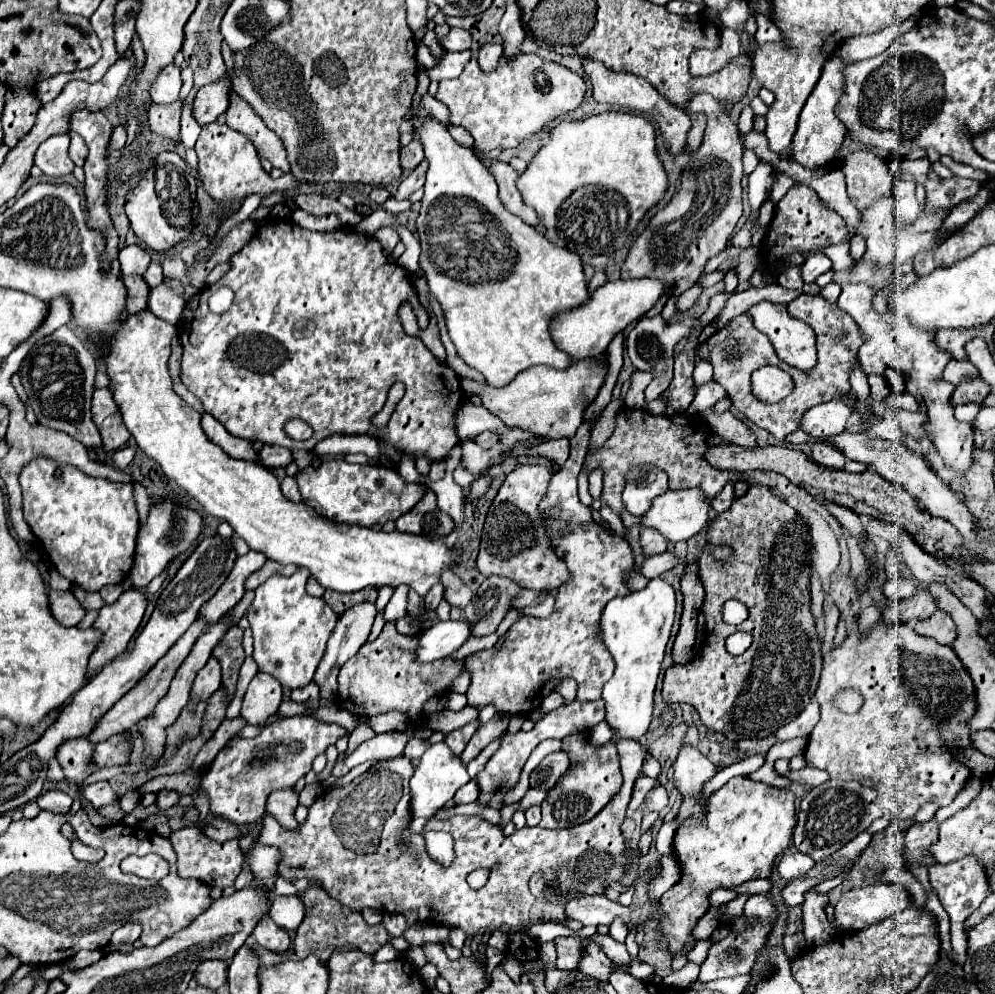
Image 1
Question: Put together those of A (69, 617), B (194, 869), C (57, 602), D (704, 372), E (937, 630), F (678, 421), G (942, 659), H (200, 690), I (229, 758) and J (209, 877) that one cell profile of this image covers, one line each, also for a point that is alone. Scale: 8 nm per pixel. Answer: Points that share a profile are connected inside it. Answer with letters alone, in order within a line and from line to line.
A C
B J
D
E
F
G
H
I

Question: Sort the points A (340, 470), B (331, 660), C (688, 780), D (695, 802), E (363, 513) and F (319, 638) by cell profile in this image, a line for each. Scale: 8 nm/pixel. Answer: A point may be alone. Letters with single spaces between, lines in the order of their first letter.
A E
B
C D
F

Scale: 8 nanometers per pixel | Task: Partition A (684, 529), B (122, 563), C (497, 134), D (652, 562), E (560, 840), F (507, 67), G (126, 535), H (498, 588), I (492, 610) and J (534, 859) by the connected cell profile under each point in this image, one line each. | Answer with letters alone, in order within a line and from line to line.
A
B G
C F
D
E J
H I

